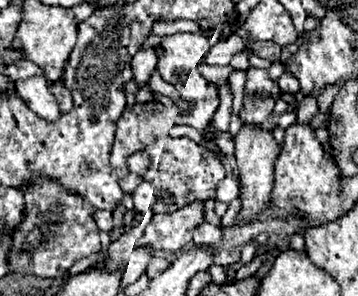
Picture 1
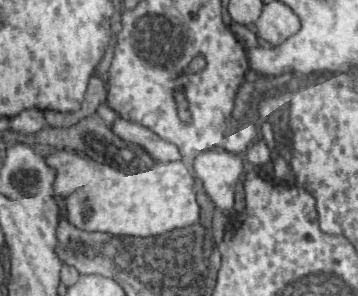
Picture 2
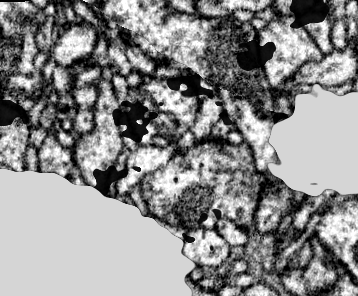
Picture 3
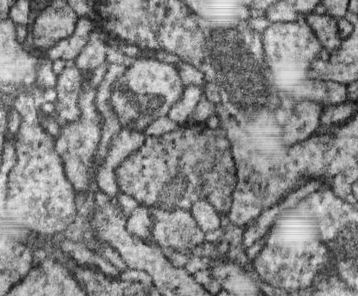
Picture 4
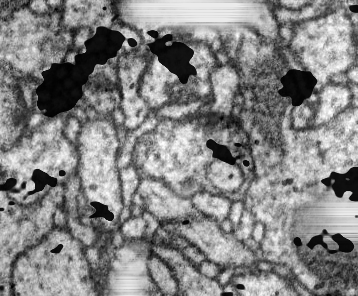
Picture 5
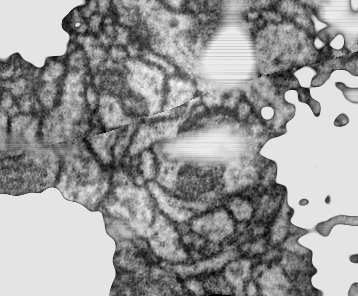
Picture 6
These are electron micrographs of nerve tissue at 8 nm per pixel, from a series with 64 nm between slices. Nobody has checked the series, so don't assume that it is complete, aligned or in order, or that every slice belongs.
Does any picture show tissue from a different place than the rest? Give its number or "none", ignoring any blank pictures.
2

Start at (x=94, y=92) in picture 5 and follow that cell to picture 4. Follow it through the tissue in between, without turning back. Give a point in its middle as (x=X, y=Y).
(x=68, y=84)

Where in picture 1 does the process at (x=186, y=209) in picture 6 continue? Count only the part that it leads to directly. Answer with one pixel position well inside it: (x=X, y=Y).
(x=205, y=235)

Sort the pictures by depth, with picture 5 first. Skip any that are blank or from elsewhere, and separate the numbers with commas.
5, 1, 4, 3, 6

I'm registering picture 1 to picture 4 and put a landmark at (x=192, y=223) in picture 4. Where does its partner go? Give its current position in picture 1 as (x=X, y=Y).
(x=148, y=229)

